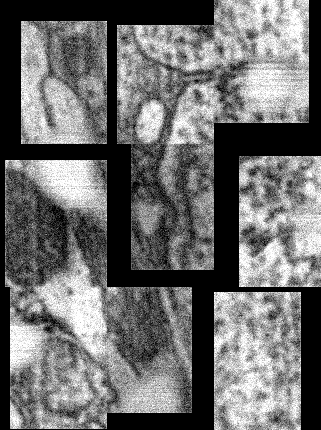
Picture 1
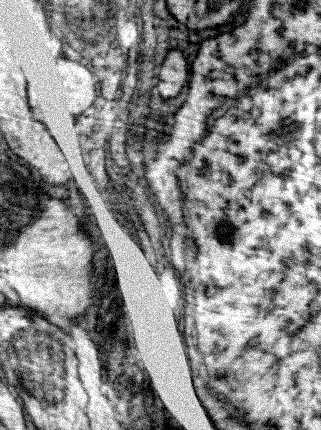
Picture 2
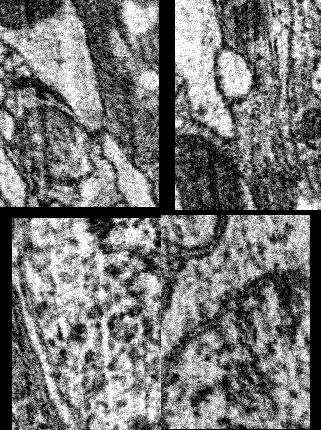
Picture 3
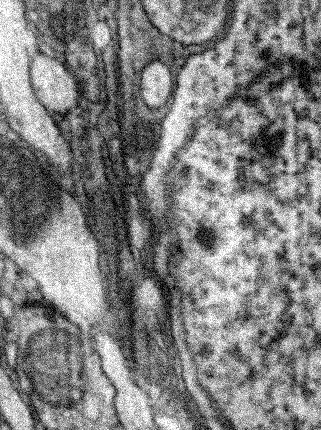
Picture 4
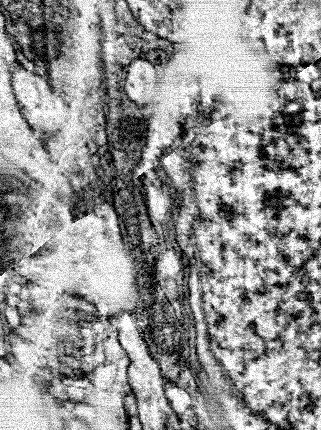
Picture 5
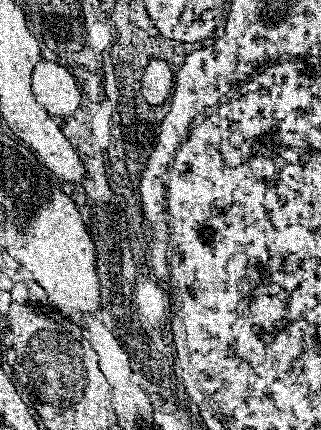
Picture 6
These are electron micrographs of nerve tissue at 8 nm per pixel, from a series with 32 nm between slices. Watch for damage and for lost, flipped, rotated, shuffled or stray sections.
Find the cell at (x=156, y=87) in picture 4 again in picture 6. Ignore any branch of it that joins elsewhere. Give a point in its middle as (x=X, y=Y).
(x=157, y=81)

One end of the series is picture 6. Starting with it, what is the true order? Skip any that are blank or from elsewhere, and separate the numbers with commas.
6, 2, 4, 5, 3, 1

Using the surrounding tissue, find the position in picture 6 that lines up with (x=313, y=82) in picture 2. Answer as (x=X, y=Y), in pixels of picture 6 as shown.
(x=289, y=92)

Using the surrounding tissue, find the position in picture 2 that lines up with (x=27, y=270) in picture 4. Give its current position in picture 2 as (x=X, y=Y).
(x=2, y=277)

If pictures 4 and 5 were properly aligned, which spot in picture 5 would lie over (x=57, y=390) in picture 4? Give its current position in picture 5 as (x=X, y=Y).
(x=68, y=363)

